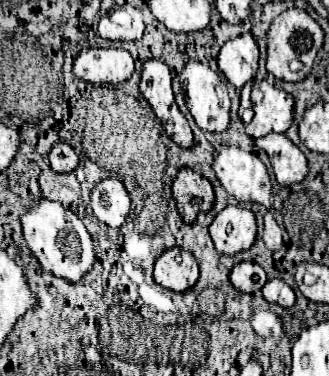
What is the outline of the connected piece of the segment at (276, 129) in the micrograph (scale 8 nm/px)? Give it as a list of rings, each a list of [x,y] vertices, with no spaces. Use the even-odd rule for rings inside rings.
[[[254,79],[242,89],[240,117],[246,111],[252,111],[252,119],[246,121],[246,133],[250,137],[258,139],[268,133],[286,133],[294,117],[294,99],[266,79]]]

